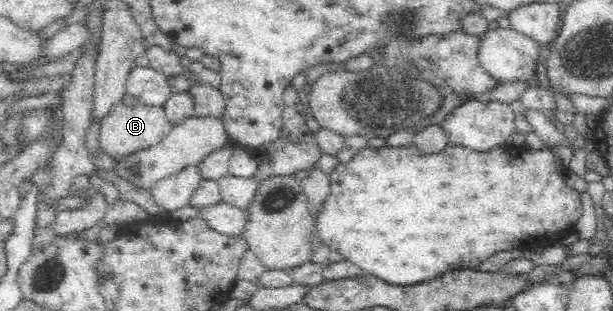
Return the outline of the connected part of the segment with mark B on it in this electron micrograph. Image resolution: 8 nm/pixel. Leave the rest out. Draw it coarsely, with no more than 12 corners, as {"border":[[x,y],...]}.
{"border":[[127,94],[103,118],[99,144],[113,161],[171,133],[163,106]]}

